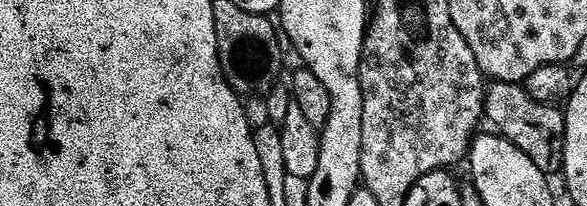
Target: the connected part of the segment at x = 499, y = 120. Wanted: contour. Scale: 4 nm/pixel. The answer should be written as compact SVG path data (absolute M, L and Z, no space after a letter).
M492 81L484 94L484 117L492 120L491 128L514 143L522 155L530 155L544 173L551 174L552 169L561 168L564 159L564 115L557 106L539 105L525 91L523 84Z

